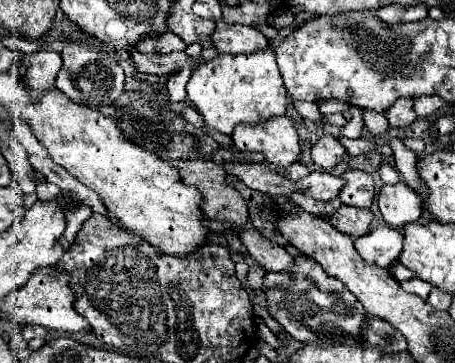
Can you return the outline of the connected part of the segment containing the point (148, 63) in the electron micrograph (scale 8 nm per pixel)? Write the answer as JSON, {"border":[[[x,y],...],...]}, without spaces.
{"border":[[[135,48],[131,50],[131,64],[135,70],[143,72],[143,74],[169,74],[175,68],[183,68],[189,62],[189,58],[185,56],[185,52],[171,52],[165,56],[159,54],[141,54]]]}

